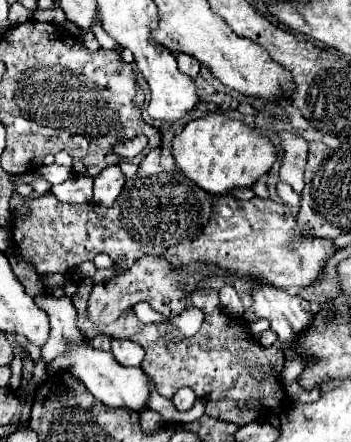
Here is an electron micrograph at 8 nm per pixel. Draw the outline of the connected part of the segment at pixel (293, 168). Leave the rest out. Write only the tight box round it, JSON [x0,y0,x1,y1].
[277,131,307,193]

